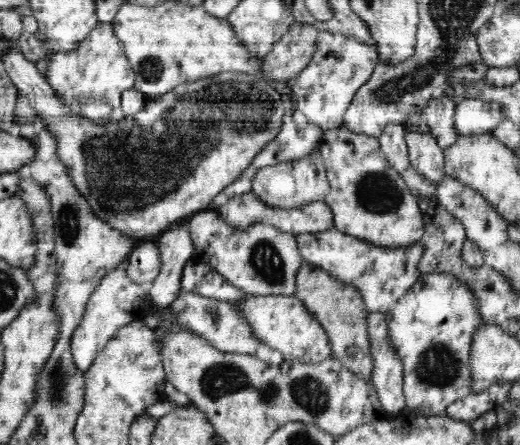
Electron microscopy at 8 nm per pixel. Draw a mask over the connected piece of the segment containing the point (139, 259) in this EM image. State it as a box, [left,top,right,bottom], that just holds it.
[125,241,161,286]

